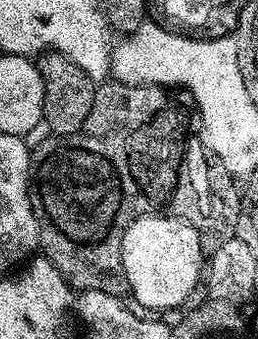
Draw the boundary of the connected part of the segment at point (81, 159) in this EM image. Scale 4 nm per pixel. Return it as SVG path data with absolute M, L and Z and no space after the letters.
M101 82L95 87L95 98L91 102L91 114L83 122L83 126L70 136L50 135L49 139L37 148L32 149L29 157L29 197L33 213L37 219L37 239L44 259L49 260L63 274L69 287L82 290L85 294L95 294L95 266L111 264L111 258L105 256L109 252L119 252L121 245L121 228L125 228L128 220L133 220L137 212L149 212L149 208L169 208L169 212L181 212L181 216L189 216L189 220L205 220L209 216L209 196L205 196L205 170L211 164L201 164L201 151L206 148L197 148L201 136L193 136L193 132L201 133L198 123L199 113L197 104L191 93L178 90L164 84L123 84L120 82Z

